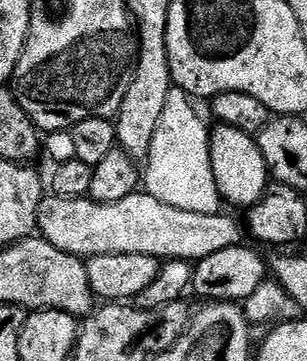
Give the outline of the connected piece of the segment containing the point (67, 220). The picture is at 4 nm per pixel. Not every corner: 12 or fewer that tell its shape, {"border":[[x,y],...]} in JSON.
{"border":[[147,192],[45,196],[39,237],[85,260],[195,264],[246,238],[227,212]]}

